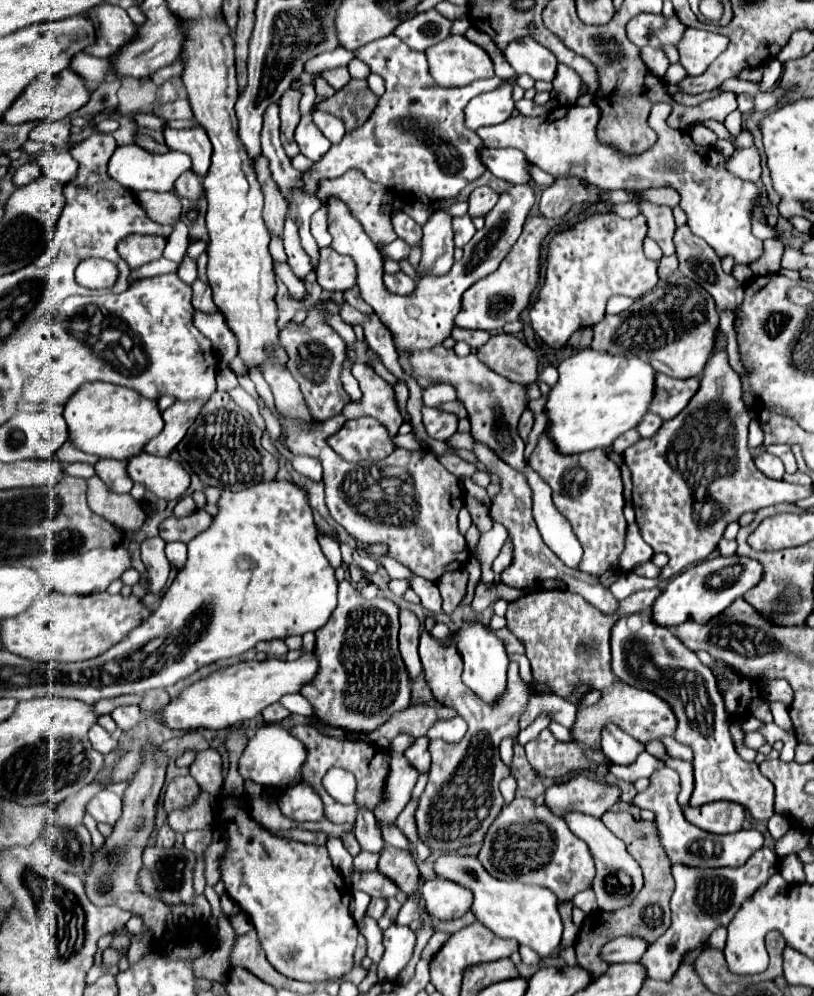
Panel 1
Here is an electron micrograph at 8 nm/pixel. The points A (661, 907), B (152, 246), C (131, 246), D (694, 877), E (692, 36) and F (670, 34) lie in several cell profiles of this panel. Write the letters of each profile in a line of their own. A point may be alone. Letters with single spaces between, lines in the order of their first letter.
A
B C
D
E
F

